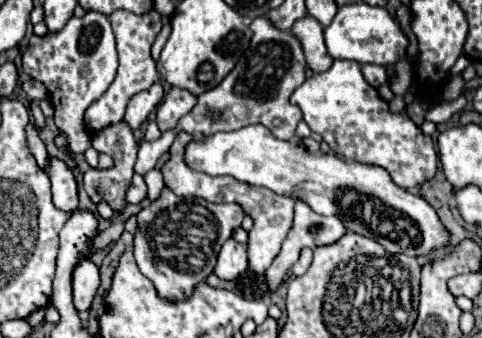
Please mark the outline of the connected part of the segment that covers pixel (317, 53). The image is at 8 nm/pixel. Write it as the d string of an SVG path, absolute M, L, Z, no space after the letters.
M303 16L301 20L297 20L291 28L293 36L301 42L303 46L303 54L307 60L307 66L313 72L325 72L331 68L333 58L329 56L327 48L325 48L325 40L323 40L323 26L313 20L311 16Z

